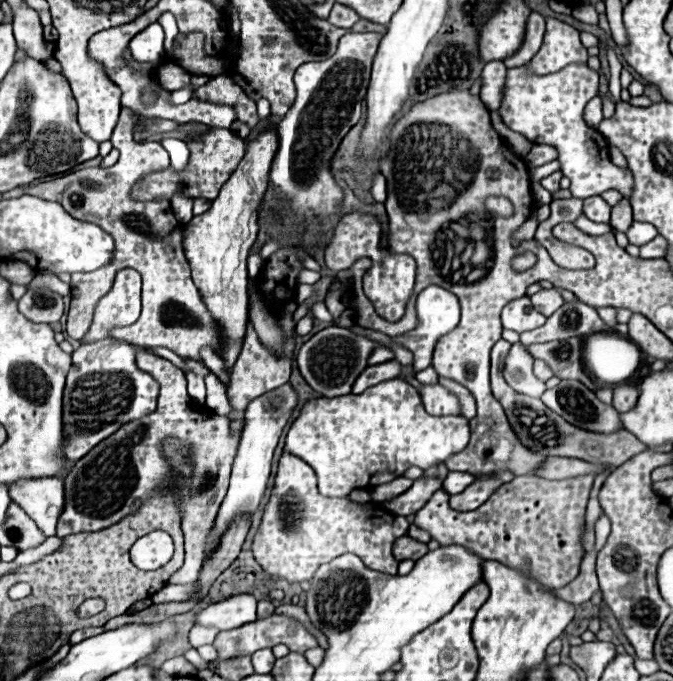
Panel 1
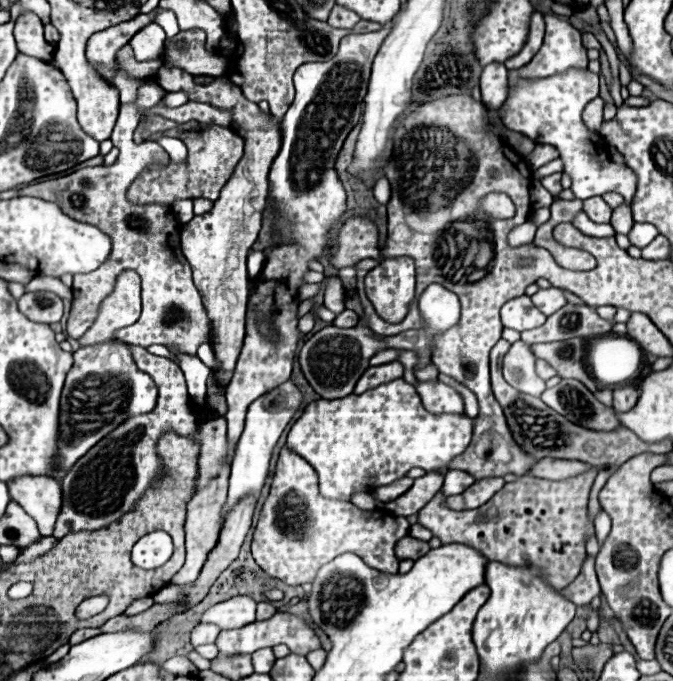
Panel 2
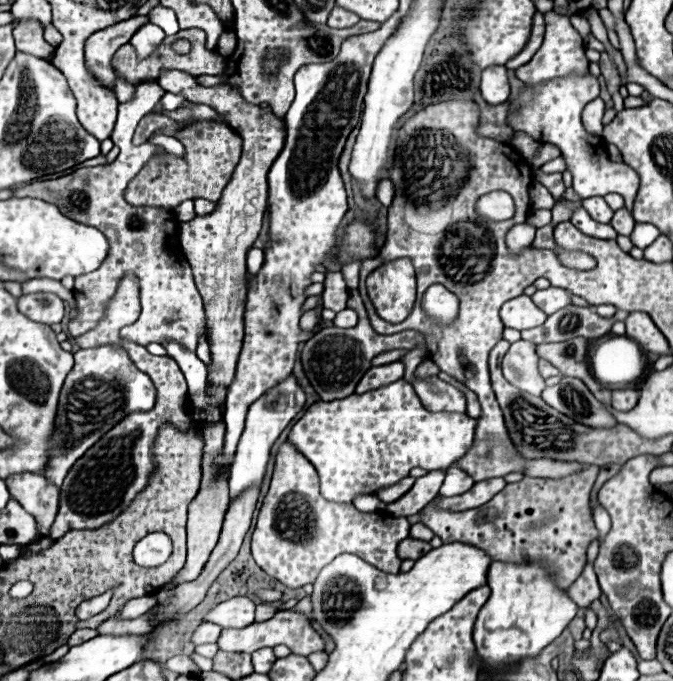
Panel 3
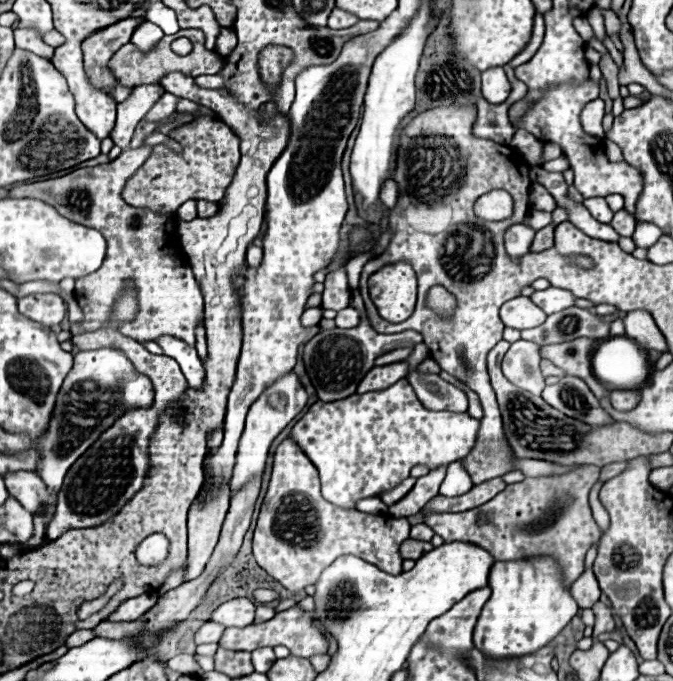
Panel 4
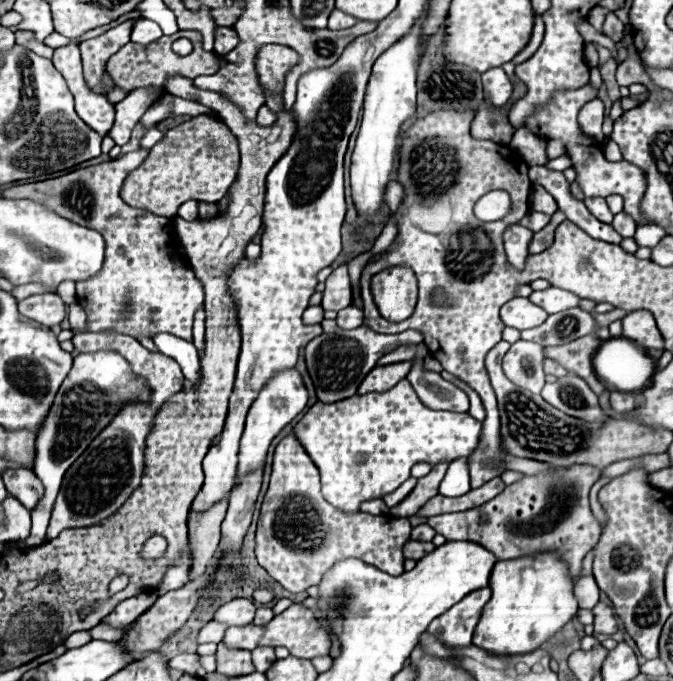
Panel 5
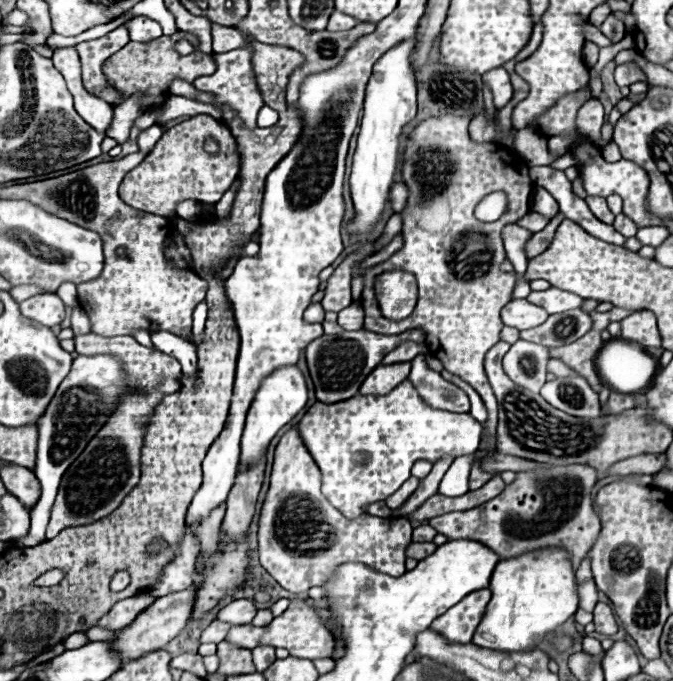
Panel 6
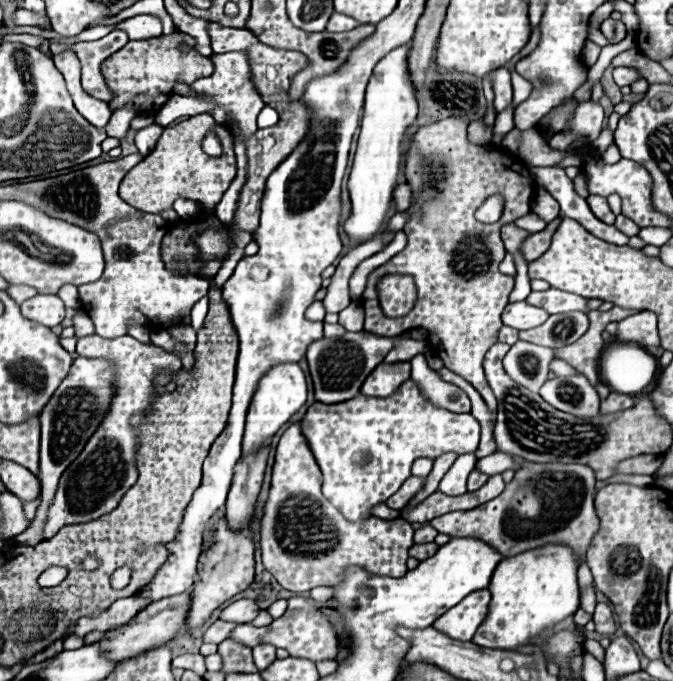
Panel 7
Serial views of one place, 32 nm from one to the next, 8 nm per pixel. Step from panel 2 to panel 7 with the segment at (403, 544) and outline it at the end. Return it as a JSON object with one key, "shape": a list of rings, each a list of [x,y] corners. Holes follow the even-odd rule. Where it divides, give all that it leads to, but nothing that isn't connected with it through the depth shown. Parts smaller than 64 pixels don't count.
{"shape":[[[428,542],[428,544],[414,544],[414,546],[408,550],[408,556],[416,558],[416,560],[426,560],[426,558],[430,558],[436,550],[438,550],[438,546],[436,546],[434,542]]]}

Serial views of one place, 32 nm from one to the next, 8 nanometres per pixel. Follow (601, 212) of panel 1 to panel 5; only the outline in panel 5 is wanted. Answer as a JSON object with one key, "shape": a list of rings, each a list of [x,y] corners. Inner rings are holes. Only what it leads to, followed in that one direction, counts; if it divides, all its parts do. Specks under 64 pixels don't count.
{"shape":[[[584,198],[584,204],[592,212],[592,216],[598,218],[600,222],[604,222],[604,224],[610,224],[612,222],[614,214],[608,210],[604,198]]]}

